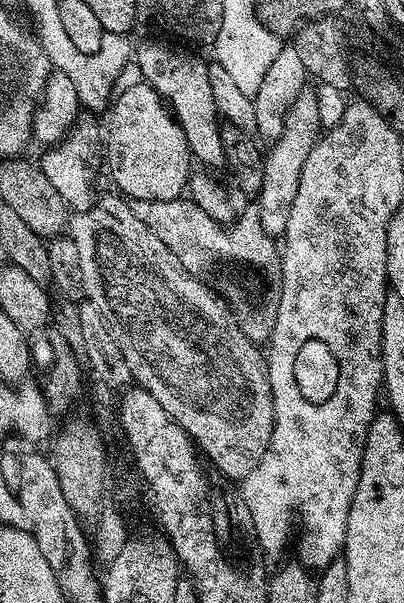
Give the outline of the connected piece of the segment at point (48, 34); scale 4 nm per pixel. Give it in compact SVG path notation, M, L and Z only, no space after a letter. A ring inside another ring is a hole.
M48 26L40 36L42 46L50 54L51 61L61 71L68 74L68 78L72 78L72 86L76 86L76 94L78 95L79 105L87 106L89 113L107 111L108 105L111 103L110 91L117 75L120 74L121 68L127 64L132 56L132 44L126 41L127 37L120 32L102 33L102 41L99 49L90 54L80 54L80 50L76 50L68 42L68 38L62 32L61 26Z

